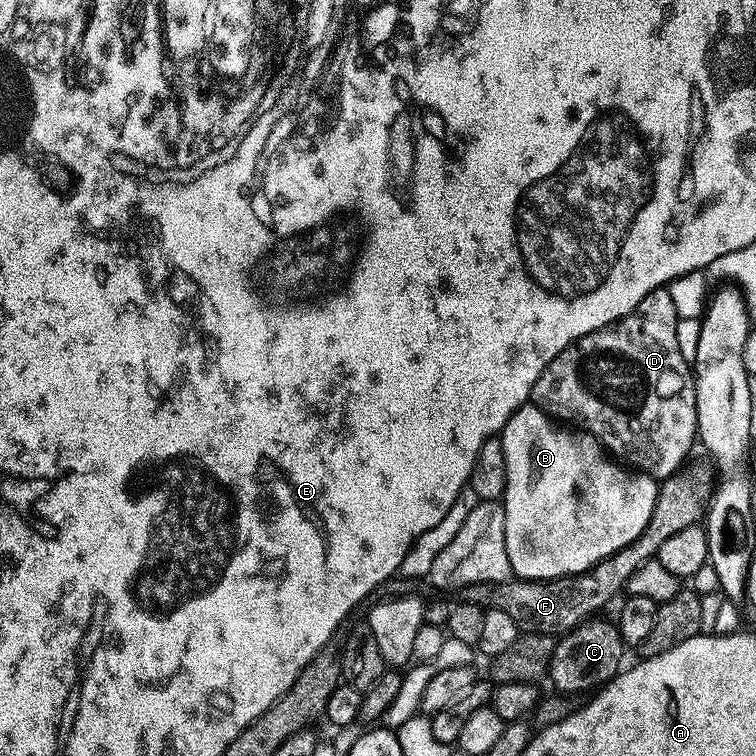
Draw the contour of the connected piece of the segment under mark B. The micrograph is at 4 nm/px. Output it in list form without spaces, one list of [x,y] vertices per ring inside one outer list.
[[[529,402],[508,419],[498,439],[506,458],[506,490],[502,497],[506,554],[519,579],[557,580],[560,576],[576,576],[594,567],[602,558],[622,550],[622,546],[634,542],[634,538],[646,530],[656,509],[657,481],[632,470],[623,472],[595,436],[561,426],[552,416]]]

